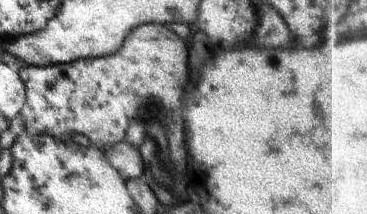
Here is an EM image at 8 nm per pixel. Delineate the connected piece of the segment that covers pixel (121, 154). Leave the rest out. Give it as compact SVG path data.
M125 141L117 142L117 146L111 146L102 152L107 162L121 174L121 178L125 181L129 178L139 178L143 174L143 160L135 150L135 146L131 148Z

